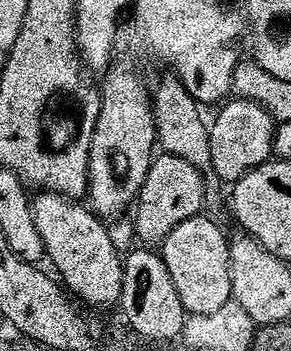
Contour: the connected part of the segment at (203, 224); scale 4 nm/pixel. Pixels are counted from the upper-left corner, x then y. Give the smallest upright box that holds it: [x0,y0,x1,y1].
[162,215,232,315]

